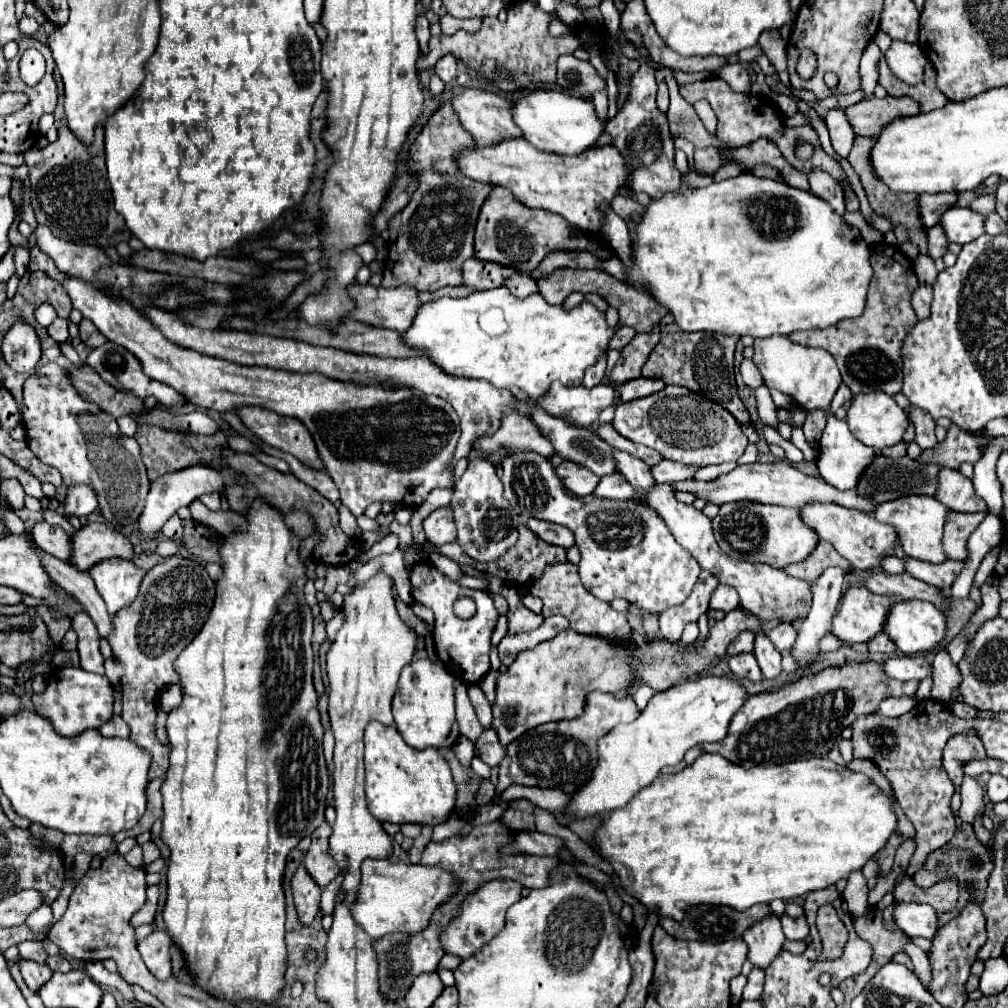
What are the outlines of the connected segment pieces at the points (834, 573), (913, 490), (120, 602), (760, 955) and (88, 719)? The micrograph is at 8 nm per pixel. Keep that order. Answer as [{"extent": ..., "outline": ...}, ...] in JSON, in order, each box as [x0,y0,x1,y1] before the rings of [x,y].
[{"extent":[792,567,848,671],"outline":[[[828,567],[820,577],[816,577],[810,587],[814,593],[812,607],[808,617],[800,623],[798,639],[794,643],[792,655],[800,663],[800,671],[808,667],[808,663],[816,661],[820,657],[818,641],[820,637],[829,634],[832,628],[832,618],[838,607],[840,595],[842,595],[842,583],[848,571],[840,567]]]},{"extent":[856,455,940,503],"outline":[[[876,455],[874,461],[866,467],[862,477],[858,479],[856,491],[858,491],[858,495],[870,497],[872,501],[878,501],[878,503],[892,501],[892,499],[898,499],[904,495],[934,495],[938,469],[940,469],[938,465],[922,465],[914,459],[910,459],[908,455],[904,455],[900,459],[888,459],[884,455]]]},{"extent":[88,559,146,615],"outline":[[[104,559],[88,569],[100,597],[104,599],[108,613],[114,615],[122,607],[128,607],[142,583],[146,571],[138,569],[132,561],[126,559]]]},{"extent":[744,917,786,969],"outline":[[[766,917],[764,921],[756,923],[744,933],[744,941],[748,945],[748,961],[758,969],[766,969],[770,961],[782,951],[784,939],[786,937],[778,917]]]},{"extent":[32,667,112,737],"outline":[[[64,667],[58,675],[52,675],[44,693],[32,695],[34,711],[48,717],[54,729],[64,737],[74,737],[84,729],[98,729],[112,717],[112,685],[104,675],[90,675],[84,669]]]}]

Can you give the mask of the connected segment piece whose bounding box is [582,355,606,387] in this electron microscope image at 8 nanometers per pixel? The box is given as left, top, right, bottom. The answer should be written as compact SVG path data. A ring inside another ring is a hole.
M606 355L598 357L598 361L596 361L590 369L586 369L582 385L584 385L584 387L594 387L594 385L598 385L598 383L602 381L602 377L604 377L604 369L606 369Z

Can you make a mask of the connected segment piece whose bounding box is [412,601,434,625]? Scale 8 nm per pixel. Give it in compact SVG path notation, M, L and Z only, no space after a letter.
M414 601L414 603L412 603L412 611L414 611L420 619L424 619L428 625L434 625L434 613L432 613L432 609L428 609L426 605Z

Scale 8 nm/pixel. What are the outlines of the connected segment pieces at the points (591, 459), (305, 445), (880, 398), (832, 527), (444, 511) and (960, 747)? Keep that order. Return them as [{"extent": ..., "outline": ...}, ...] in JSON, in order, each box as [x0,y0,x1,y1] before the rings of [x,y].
[{"extent":[532,409,618,477],"outline":[[[532,409],[532,421],[540,429],[540,433],[552,443],[552,447],[554,447],[554,451],[556,451],[556,455],[560,459],[566,459],[566,461],[572,461],[576,465],[582,465],[582,467],[590,469],[594,475],[598,475],[598,477],[612,475],[612,473],[618,471],[614,467],[614,449],[606,441],[602,441],[594,431],[590,431],[586,427],[574,427],[574,425],[566,423],[564,419],[550,417],[542,409]]]},{"extent":[238,407,322,469],"outline":[[[264,407],[238,409],[238,417],[266,445],[292,453],[296,459],[312,469],[322,469],[322,459],[318,457],[310,431],[296,417],[284,417]]]},{"extent":[846,393,908,451],"outline":[[[860,393],[852,399],[852,405],[846,413],[846,423],[856,439],[860,439],[868,447],[874,447],[880,451],[884,447],[890,447],[890,445],[902,441],[904,429],[908,427],[908,417],[896,405],[894,397],[890,397],[886,393]]]},{"extent":[800,501,898,571],"outline":[[[814,501],[814,505],[802,505],[800,517],[802,521],[806,521],[806,525],[810,525],[810,529],[818,533],[820,539],[830,541],[834,549],[844,559],[848,559],[854,569],[868,571],[872,567],[878,567],[880,557],[892,555],[892,549],[898,545],[898,535],[894,529],[890,529],[890,525],[878,523],[872,515],[842,507],[838,503],[816,503]]]},{"extent":[424,507,456,545],"outline":[[[440,507],[424,519],[424,533],[432,545],[444,545],[456,541],[456,525],[450,507]]]},{"extent":[942,733,984,785],"outline":[[[962,733],[962,735],[954,735],[950,737],[950,741],[946,743],[944,755],[942,755],[942,765],[948,773],[948,777],[952,779],[954,785],[962,783],[962,765],[970,759],[984,759],[984,745],[980,741],[980,737],[976,733]]]}]

